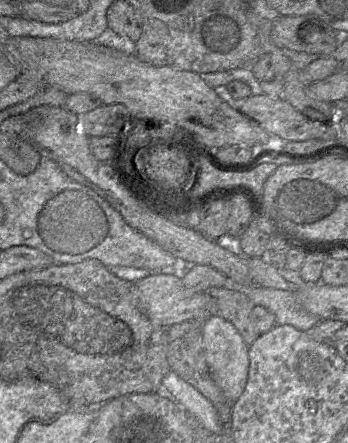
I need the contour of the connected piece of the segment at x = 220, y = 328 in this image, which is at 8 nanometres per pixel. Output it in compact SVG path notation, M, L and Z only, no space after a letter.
M210 316L202 323L202 338L205 359L216 385L231 403L243 393L249 370L249 346L244 342L237 329L227 320Z

